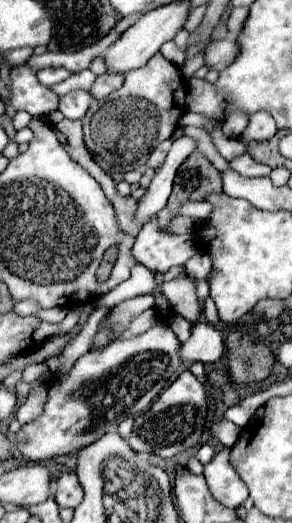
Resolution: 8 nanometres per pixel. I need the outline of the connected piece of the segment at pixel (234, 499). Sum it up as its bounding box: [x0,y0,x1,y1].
[205,449,247,507]

